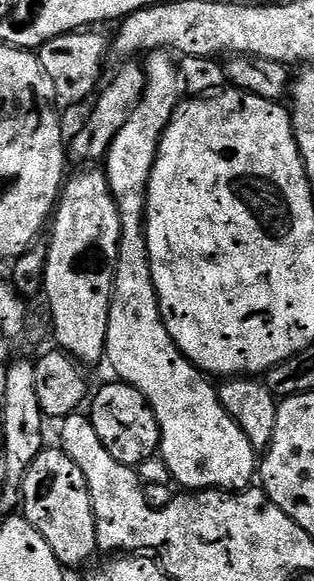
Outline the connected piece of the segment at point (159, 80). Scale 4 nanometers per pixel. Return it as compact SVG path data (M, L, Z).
M154 51L144 60L145 93L135 107L131 119L123 123L123 131L115 135L109 153L103 162L103 172L119 207L121 220L121 244L117 247L117 275L113 279L113 302L109 312L109 326L105 340L105 357L114 369L116 380L135 387L147 399L161 432L159 456L167 463L174 482L185 491L244 491L254 484L259 469L259 453L243 435L240 427L227 415L223 403L217 397L214 382L191 364L171 339L157 306L157 292L151 275L149 248L145 238L145 192L149 189L149 176L157 162L157 148L169 120L182 104L181 70L178 62L168 52Z

